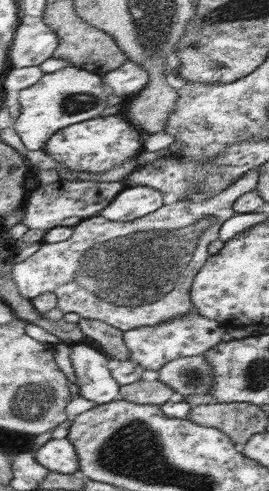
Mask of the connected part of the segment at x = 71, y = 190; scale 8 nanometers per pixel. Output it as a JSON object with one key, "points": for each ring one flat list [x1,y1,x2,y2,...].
{"points":[[60,179,57,183,39,185,29,197,24,209,24,218,21,227,24,230,45,229,50,230,54,227,69,223,69,217,77,217,87,220,100,214,105,210,115,197,122,193,127,185,124,181,79,182]]}

